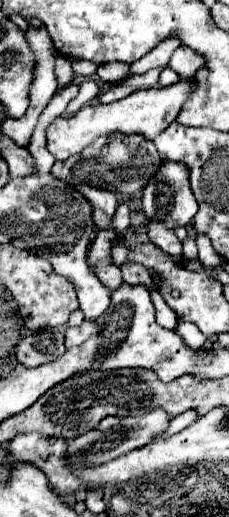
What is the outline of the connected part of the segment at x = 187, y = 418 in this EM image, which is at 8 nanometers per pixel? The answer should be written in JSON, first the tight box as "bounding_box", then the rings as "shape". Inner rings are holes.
{"bounding_box":[159,411,199,437],"shape":[[[185,411],[185,413],[173,417],[173,421],[171,421],[171,425],[169,425],[169,431],[165,431],[165,435],[159,435],[159,437],[175,435],[175,433],[183,431],[185,427],[189,427],[191,423],[195,423],[195,419],[199,419],[199,413],[197,413],[197,411]]]}

